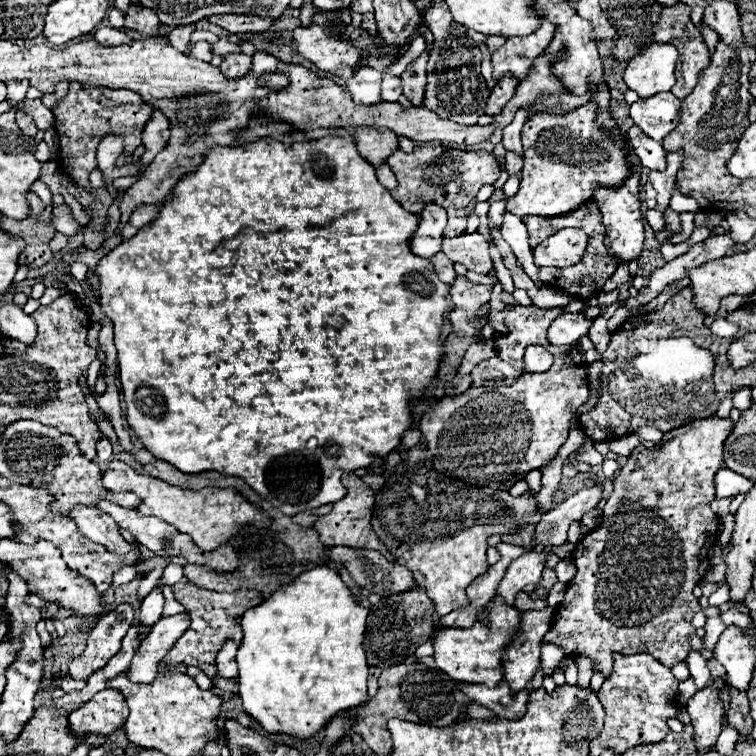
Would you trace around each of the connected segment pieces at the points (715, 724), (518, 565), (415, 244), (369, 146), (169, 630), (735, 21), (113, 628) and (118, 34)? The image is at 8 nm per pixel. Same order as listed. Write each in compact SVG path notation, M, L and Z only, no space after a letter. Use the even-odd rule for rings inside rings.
M710 679L708 685L704 689L698 689L696 695L686 703L686 709L692 717L698 751L712 749L722 731L724 717L724 705L720 697L722 687L724 679Z
M532 549L510 563L510 567L496 591L498 595L504 597L506 605L514 605L514 597L518 591L522 591L524 585L528 585L528 583L538 585L540 583L548 553L550 553L550 549L540 549L540 551Z
M428 203L418 215L418 229L410 239L410 249L418 257L432 257L440 251L440 243L446 227L446 209L436 203Z
M356 129L354 133L358 153L372 165L380 165L398 147L396 135L390 129Z
M178 613L172 617L162 617L150 633L142 639L134 661L130 663L130 679L134 683L150 683L154 681L154 673L158 671L158 661L164 659L168 649L186 633L190 627L190 617L186 613Z
M714 1L704 9L704 23L710 25L722 41L736 43L742 39L738 9L732 1Z
M120 603L116 609L104 613L98 625L90 631L86 649L68 665L68 673L74 679L88 679L90 673L102 669L110 657L120 651L122 639L132 627L134 607L130 603Z
M102 27L94 31L94 39L104 45L104 47L116 47L122 43L130 43L132 39L128 37L126 29L112 29L112 27Z

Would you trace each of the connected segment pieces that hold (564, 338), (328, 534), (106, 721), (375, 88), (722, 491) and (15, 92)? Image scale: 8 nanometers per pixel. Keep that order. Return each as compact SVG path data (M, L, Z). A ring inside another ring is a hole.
M564 313L548 329L548 341L552 345L576 345L590 329L592 319L584 313Z
M354 479L354 491L348 491L340 501L338 501L338 509L332 509L328 515L318 517L318 521L314 523L314 529L320 535L320 541L326 547L334 547L334 545L350 545L350 547L364 547L364 549L376 549L382 553L388 553L384 543L378 539L378 535L372 531L370 527L370 517L372 517L372 509L374 509L374 491L362 481L362 479Z
M104 689L70 713L68 729L74 735L108 735L126 721L126 715L128 709L122 693L116 689Z
M358 65L358 69L352 69L350 79L346 81L346 89L352 93L352 99L356 105L358 103L374 105L382 101L380 81L382 81L382 75L378 71L366 65Z
M722 467L718 469L716 477L714 477L714 489L716 489L716 497L734 497L738 493L748 493L752 489L754 481Z
M10 81L8 83L8 99L12 101L12 103L18 103L18 101L22 101L24 99L24 95L26 95L26 91L28 91L28 81Z

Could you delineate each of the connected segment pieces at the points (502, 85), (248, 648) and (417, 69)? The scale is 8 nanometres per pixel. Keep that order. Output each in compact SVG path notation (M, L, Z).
M510 75L502 77L502 79L496 83L496 87L490 91L490 97L488 97L488 103L486 103L486 113L488 113L488 115L500 113L502 107L512 99L518 83L520 83L520 81L518 81L516 77L510 77Z
M316 565L298 575L288 585L278 587L260 605L242 615L244 637L238 645L238 695L244 711L254 717L268 733L288 733L300 739L312 737L338 711L356 707L368 699L366 679L368 663L362 647L368 609L360 607L338 571L328 565Z
M430 30L424 31L422 34L422 37L426 41L426 49L422 52L422 54L420 55L420 57L418 57L418 59L414 59L414 61L412 61L412 63L410 63L410 65L408 65L408 69L406 69L406 71L404 71L404 73L402 73L402 75L400 75L400 79L402 79L402 95L406 95L406 99L410 99L410 103L412 103L412 105L422 105L422 99L424 99L424 87L426 87L426 66L427 66L427 62L429 59L429 55L426 50L427 50L428 45L434 41L434 36Z

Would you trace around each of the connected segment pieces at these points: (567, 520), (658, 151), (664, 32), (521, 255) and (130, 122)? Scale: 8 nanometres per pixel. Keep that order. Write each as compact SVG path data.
M588 487L568 497L558 507L546 511L534 531L534 547L556 547L566 543L570 523L580 521L584 513L594 509L602 499L600 487Z
M632 125L628 129L628 143L644 167L660 169L660 171L666 169L666 151L662 143L646 137L638 125Z
M676 3L674 5L676 9L674 11L660 11L658 15L658 21L652 29L652 39L658 41L658 43L670 43L678 49L680 53L680 59L678 59L678 77L676 77L676 85L672 89L672 93L678 97L678 99L684 99L696 85L698 81L698 75L702 73L702 69L710 63L710 51L700 35L700 31L696 29L696 25L690 21L690 5L686 3Z
M506 213L500 233L502 233L504 241L508 241L508 245L512 247L512 253L514 253L516 261L520 263L520 267L524 269L524 273L530 279L534 279L536 287L542 287L542 281L538 279L538 267L534 265L532 249L530 249L530 243L528 243L528 231L526 231L522 219Z
M70 83L68 95L56 107L56 133L60 143L60 167L68 173L76 183L90 189L88 175L96 167L96 145L102 135L116 133L124 137L124 153L134 153L134 149L142 143L142 127L152 115L152 105L142 101L142 97L134 91L126 89L106 89L92 87L84 83Z

